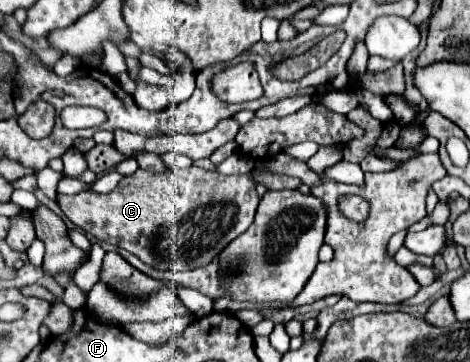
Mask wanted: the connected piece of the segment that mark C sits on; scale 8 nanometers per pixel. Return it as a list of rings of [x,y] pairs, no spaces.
[[[198,166],[182,172],[164,174],[146,174],[146,170],[136,170],[130,176],[124,176],[120,184],[108,192],[98,194],[92,190],[78,192],[74,196],[58,196],[64,216],[82,232],[92,234],[94,238],[114,244],[138,256],[144,264],[150,264],[160,270],[192,270],[206,266],[214,256],[218,256],[234,238],[238,238],[254,220],[258,206],[256,184],[250,182],[250,174],[242,176],[224,176],[218,172],[206,172]]]

